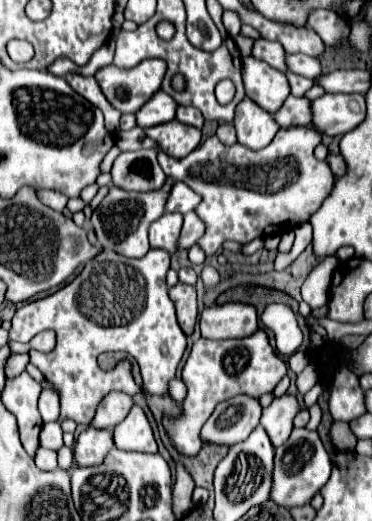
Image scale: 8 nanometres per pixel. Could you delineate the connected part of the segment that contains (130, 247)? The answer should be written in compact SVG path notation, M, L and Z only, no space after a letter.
M167 180L163 192L125 192L121 188L111 188L111 192L101 200L101 204L91 214L91 226L103 250L113 250L127 258L141 258L149 252L147 230L149 224L165 214L165 192L169 192L171 180Z

